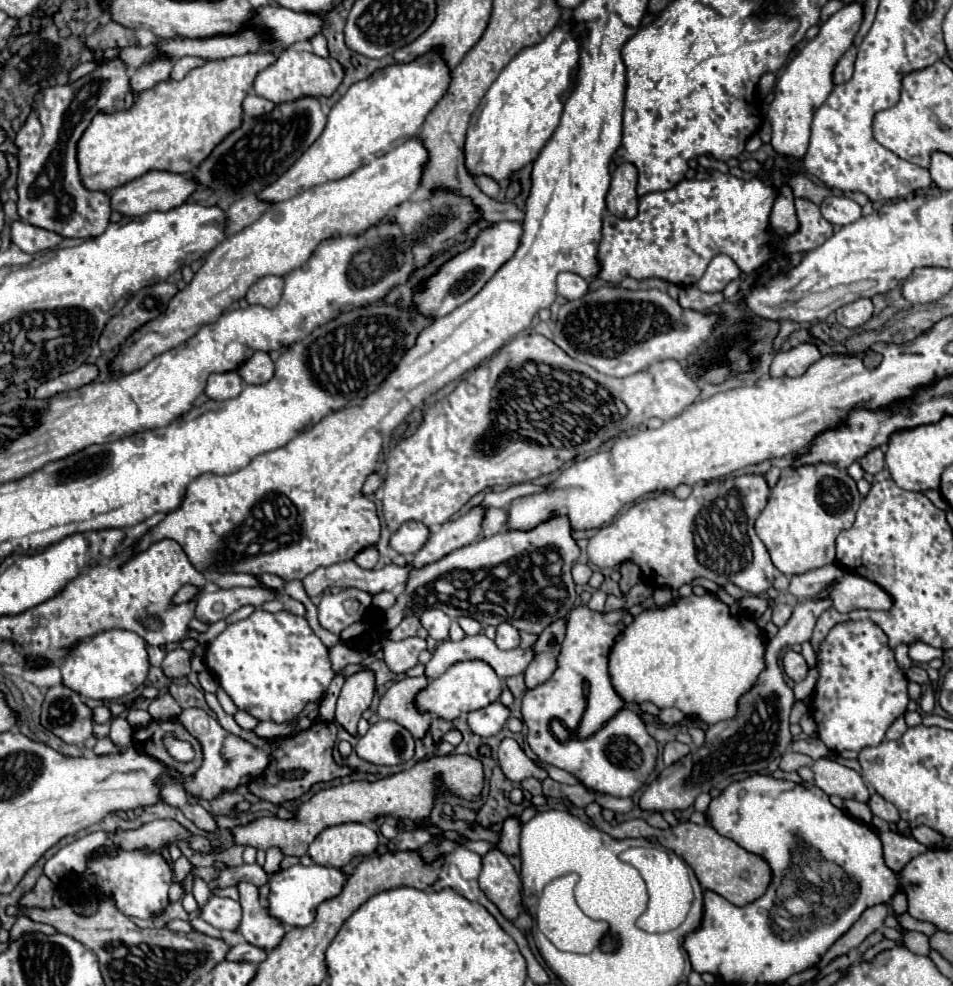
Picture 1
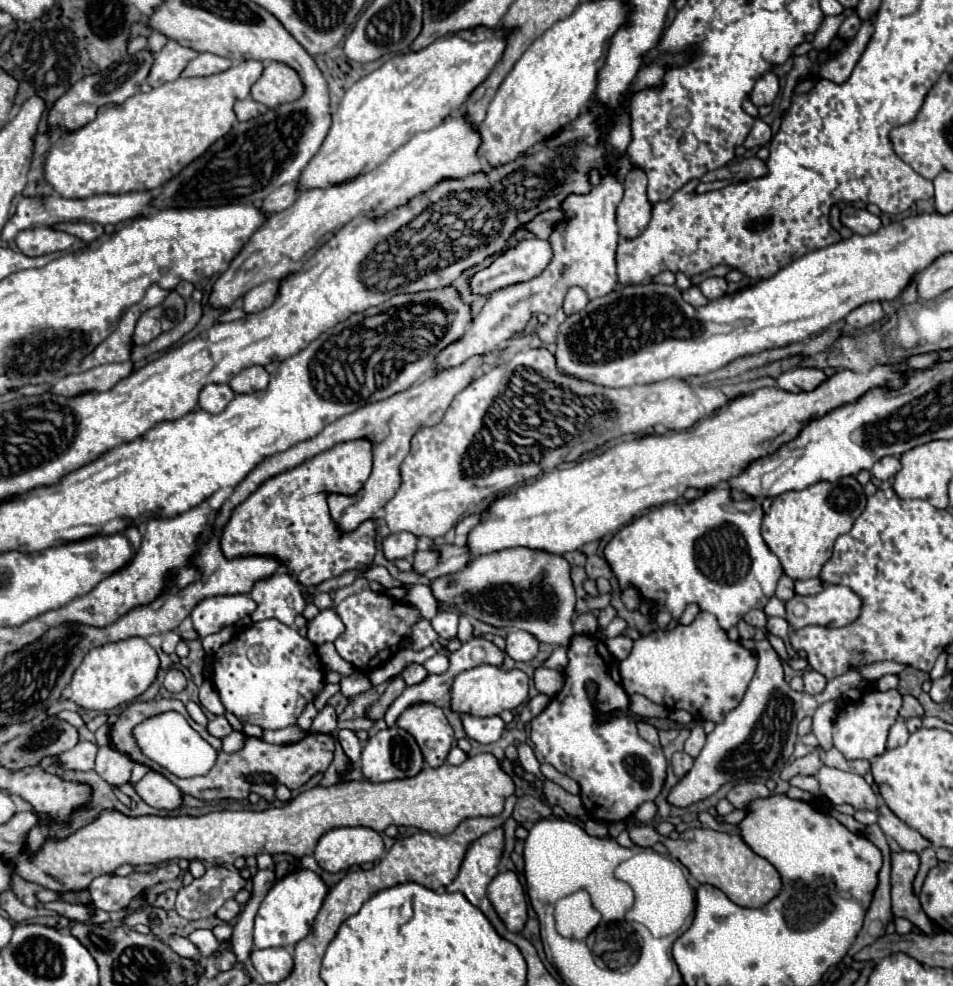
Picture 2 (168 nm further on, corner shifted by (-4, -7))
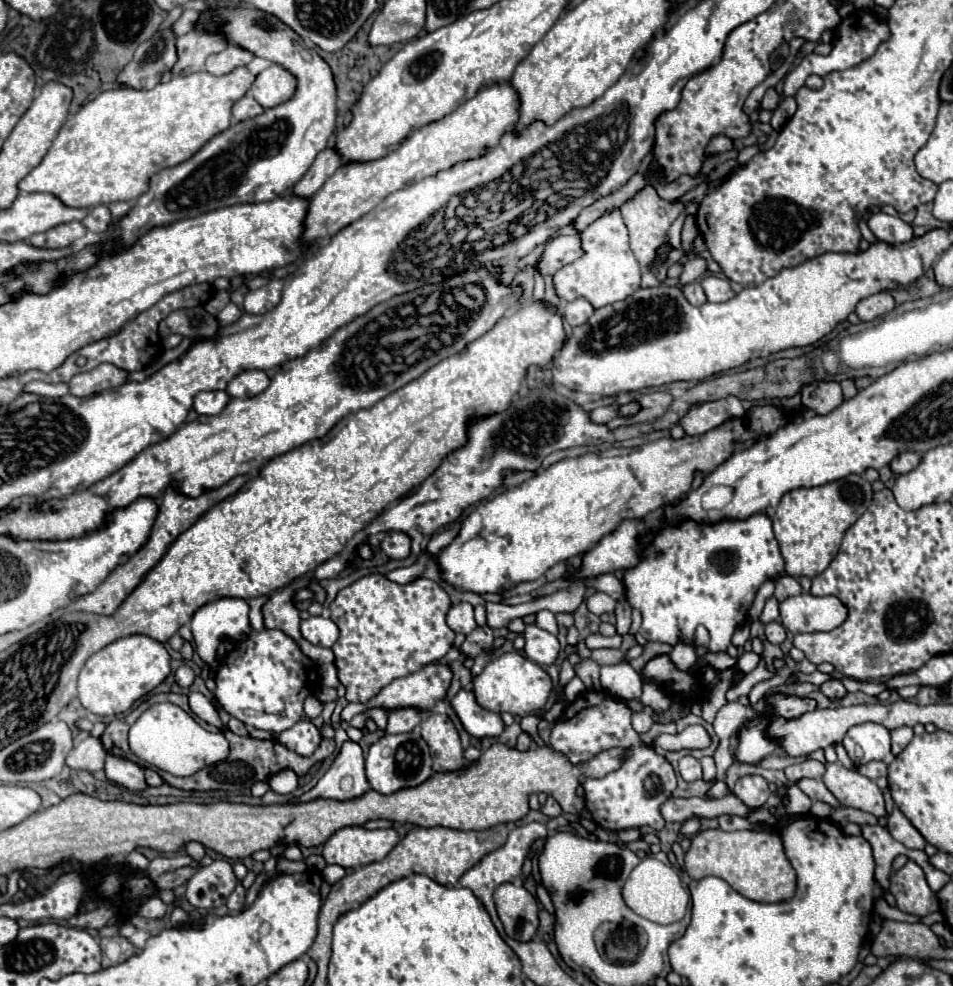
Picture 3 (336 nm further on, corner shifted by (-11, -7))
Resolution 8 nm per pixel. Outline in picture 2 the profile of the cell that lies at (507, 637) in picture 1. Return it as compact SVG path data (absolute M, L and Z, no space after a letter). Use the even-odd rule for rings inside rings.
M509 631L505 643L505 653L515 661L531 661L539 649L539 641L535 641L527 631Z

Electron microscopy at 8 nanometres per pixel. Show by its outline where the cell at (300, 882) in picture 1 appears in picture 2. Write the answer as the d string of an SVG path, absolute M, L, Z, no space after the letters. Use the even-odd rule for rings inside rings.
M297 869L289 875L285 875L281 881L277 881L269 893L265 895L259 913L255 917L255 931L253 931L253 945L257 949L267 947L289 947L307 937L311 931L313 919L317 917L323 899L327 897L329 887L321 879L319 873L313 873L309 869Z

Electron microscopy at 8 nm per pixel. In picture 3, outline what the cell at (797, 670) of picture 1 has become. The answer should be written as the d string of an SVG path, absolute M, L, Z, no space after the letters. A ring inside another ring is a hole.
M838 679L826 681L820 689L822 689L822 693L824 693L828 699L842 699L842 697L846 697L846 689L844 689L844 685L842 685Z

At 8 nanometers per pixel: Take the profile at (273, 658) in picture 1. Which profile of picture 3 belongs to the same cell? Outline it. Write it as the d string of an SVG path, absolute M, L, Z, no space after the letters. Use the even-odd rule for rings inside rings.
M264 629L238 643L222 661L216 673L214 695L232 717L248 727L282 733L304 719L302 703L320 687L318 667L310 661L286 633Z

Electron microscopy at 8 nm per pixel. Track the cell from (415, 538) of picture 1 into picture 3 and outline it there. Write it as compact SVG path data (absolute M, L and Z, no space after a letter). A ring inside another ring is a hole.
M388 531L380 547L390 559L406 559L410 555L410 537L406 533Z

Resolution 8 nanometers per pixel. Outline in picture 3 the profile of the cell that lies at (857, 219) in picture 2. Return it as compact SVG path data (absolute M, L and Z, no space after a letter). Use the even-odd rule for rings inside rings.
M874 213L868 219L868 227L884 243L898 245L898 243L908 243L914 239L914 229L910 223L886 213Z

